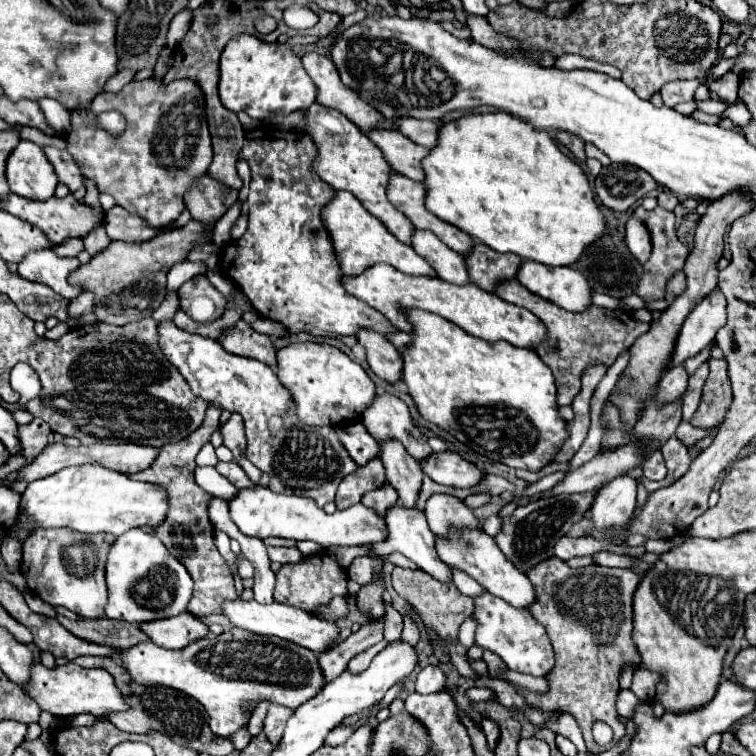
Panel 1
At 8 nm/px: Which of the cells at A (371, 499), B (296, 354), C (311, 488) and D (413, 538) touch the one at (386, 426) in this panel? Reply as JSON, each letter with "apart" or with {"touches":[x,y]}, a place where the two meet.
{"A":"apart","B":{"touches":[367,407]},"C":"apart","D":"apart"}

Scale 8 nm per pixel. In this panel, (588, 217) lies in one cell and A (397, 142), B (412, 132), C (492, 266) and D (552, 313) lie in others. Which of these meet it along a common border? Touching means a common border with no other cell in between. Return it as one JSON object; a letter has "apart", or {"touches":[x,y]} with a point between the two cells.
{"A":{"touches":[423,167]},"B":{"touches":[437,137]},"C":{"touches":[499,251]},"D":"apart"}

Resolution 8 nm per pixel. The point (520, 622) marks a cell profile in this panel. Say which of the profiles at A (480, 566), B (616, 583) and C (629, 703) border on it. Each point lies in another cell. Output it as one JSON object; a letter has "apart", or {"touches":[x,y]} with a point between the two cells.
{"A":{"touches":[505,601]},"B":{"touches":[548,639]},"C":"apart"}

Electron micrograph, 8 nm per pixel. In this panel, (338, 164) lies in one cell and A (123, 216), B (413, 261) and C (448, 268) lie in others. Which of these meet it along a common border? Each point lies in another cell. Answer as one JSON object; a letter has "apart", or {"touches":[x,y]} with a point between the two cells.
{"A":"apart","B":{"touches":[374,217]},"C":{"touches":[411,237]}}

